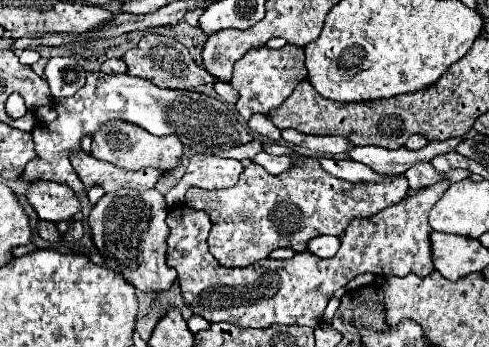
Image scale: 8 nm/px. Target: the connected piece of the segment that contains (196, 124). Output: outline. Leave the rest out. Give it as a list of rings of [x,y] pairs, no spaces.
[[[87,72],[87,82],[77,94],[69,98],[57,98],[53,104],[55,104],[57,118],[49,124],[37,124],[35,130],[31,132],[39,160],[27,166],[27,170],[23,172],[25,174],[23,180],[25,182],[33,182],[33,180],[59,182],[73,188],[77,194],[85,190],[85,184],[81,182],[79,174],[75,174],[71,166],[71,160],[69,160],[71,152],[81,150],[83,136],[93,136],[95,130],[99,130],[105,122],[111,122],[111,120],[137,124],[155,136],[175,134],[179,136],[183,146],[195,152],[215,152],[217,148],[231,150],[233,146],[253,140],[247,124],[239,118],[235,106],[231,106],[229,102],[209,98],[193,90],[159,88],[153,82],[147,82],[143,78],[135,78],[129,74]]]

